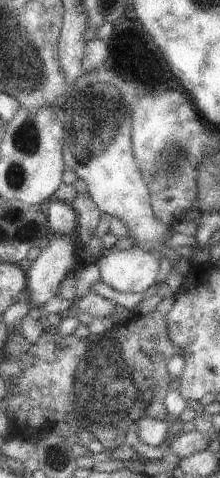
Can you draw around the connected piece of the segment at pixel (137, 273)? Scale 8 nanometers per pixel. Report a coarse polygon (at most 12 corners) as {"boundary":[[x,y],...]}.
{"boundary":[[138,247],[104,250],[101,281],[145,293],[165,272],[159,255]]}

